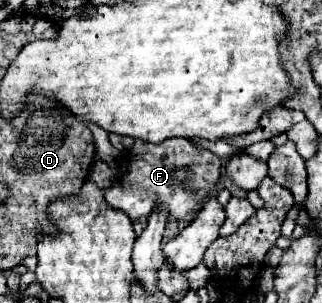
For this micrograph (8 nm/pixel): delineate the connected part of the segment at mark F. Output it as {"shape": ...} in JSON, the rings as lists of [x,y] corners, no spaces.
{"shape":[[[171,138],[159,146],[135,140],[131,148],[131,170],[113,188],[105,190],[105,200],[133,220],[149,216],[153,208],[163,202],[169,206],[171,216],[181,220],[213,194],[219,178],[221,160],[209,150],[189,144],[187,138]]]}

